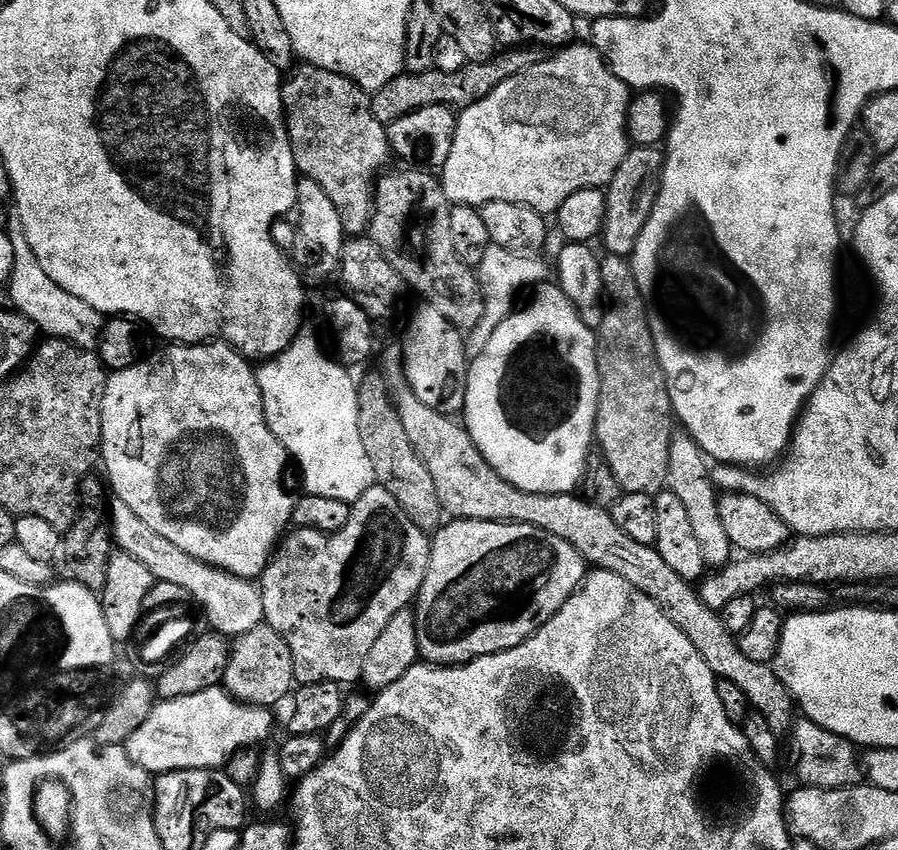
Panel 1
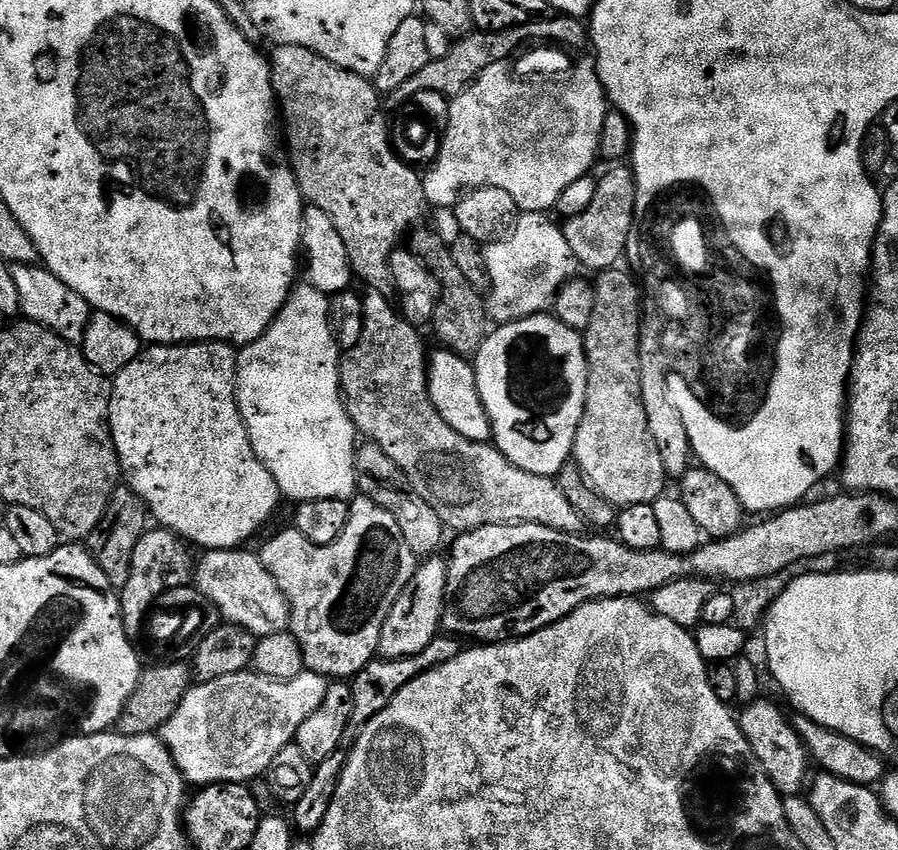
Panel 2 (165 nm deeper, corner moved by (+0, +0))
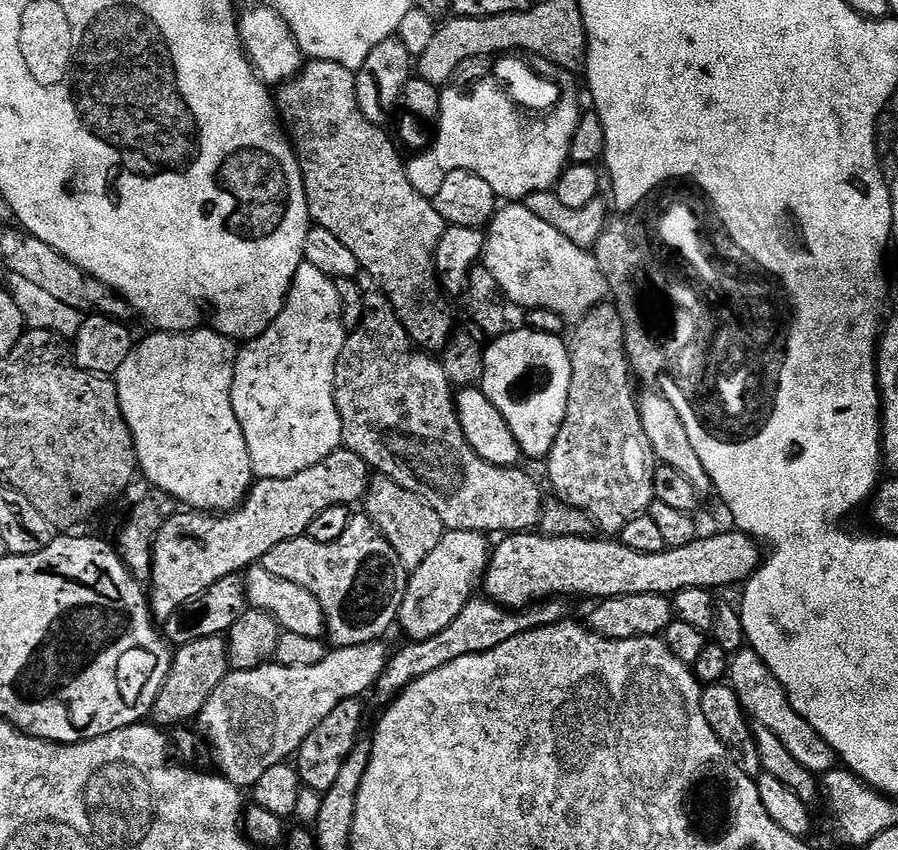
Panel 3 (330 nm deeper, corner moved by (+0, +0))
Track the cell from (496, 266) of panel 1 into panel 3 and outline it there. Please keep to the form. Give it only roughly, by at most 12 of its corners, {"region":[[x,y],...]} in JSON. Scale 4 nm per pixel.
{"region":[[503,205],[482,264],[509,303],[578,322],[611,295],[595,255]]}

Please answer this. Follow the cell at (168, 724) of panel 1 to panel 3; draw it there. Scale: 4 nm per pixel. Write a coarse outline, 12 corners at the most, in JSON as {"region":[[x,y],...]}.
{"region":[[333,647],[318,666],[229,671],[198,725],[248,790],[295,757],[390,655]]}

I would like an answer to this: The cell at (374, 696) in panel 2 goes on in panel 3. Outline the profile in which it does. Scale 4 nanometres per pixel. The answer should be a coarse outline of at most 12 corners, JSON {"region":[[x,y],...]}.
{"region":[[473,598],[429,640],[404,642],[376,679],[387,706],[418,678],[561,623],[563,599],[504,608]]}

